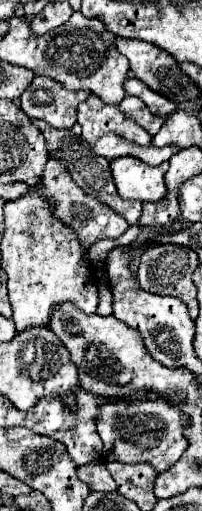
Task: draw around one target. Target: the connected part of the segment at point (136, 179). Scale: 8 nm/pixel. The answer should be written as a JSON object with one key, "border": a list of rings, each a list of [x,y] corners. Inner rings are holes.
{"border":[[[124,156],[114,158],[110,162],[110,170],[118,194],[124,200],[160,202],[166,196],[164,174],[168,170],[168,162],[160,166],[150,166],[146,162],[140,162],[138,158]]]}

